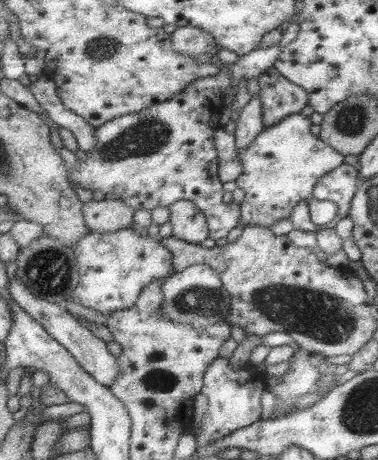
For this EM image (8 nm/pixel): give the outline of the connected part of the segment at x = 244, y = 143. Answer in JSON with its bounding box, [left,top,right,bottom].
[234,98,265,150]

